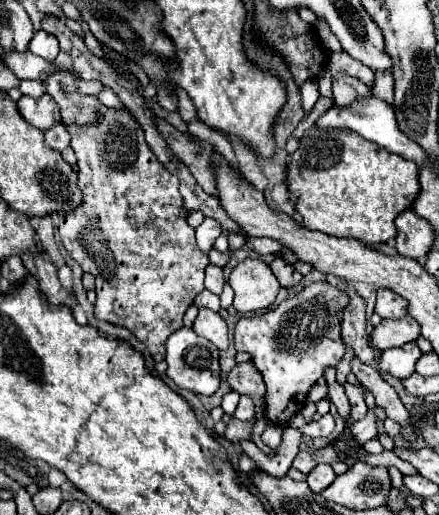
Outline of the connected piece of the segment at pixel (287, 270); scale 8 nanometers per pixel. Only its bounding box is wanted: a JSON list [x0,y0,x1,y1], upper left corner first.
[269,257,303,289]

